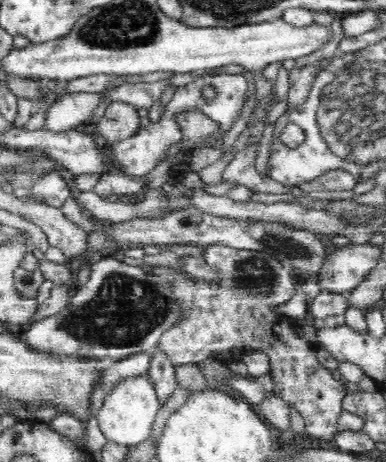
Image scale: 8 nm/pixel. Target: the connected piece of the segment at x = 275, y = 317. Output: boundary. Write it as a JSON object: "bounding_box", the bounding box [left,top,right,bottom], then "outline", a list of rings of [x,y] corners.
{"bounding_box":[114,245,348,442],"outline":[[[210,245],[204,251],[204,259],[222,274],[220,285],[216,285],[194,276],[188,277],[183,271],[148,265],[142,259],[126,257],[121,251],[114,255],[124,264],[150,267],[148,274],[174,282],[178,301],[184,306],[183,321],[168,329],[157,344],[157,349],[174,365],[198,363],[210,356],[241,368],[244,356],[260,350],[270,360],[268,373],[274,382],[273,391],[300,413],[305,421],[307,440],[334,442],[348,391],[343,382],[333,378],[332,372],[318,362],[316,351],[319,345],[300,339],[291,327],[290,318],[276,311],[292,298],[298,287],[290,268],[261,251]]]}

